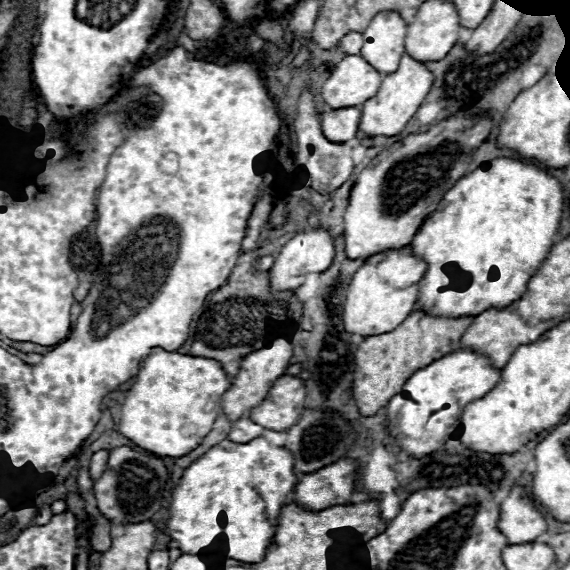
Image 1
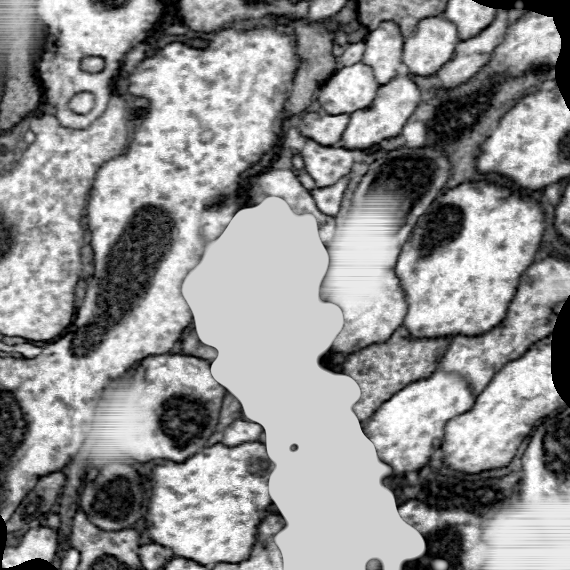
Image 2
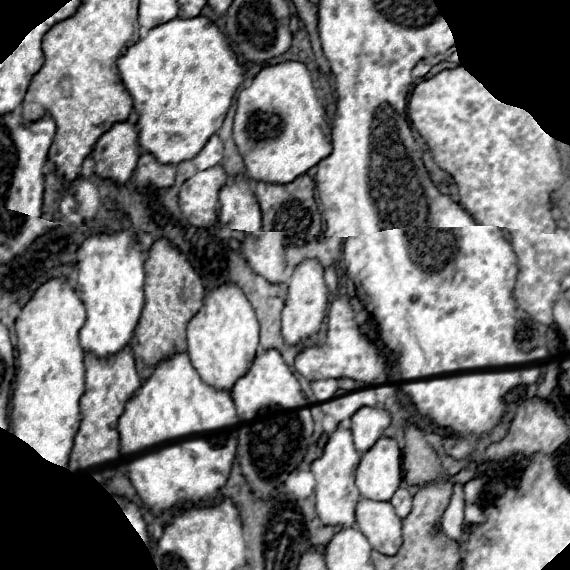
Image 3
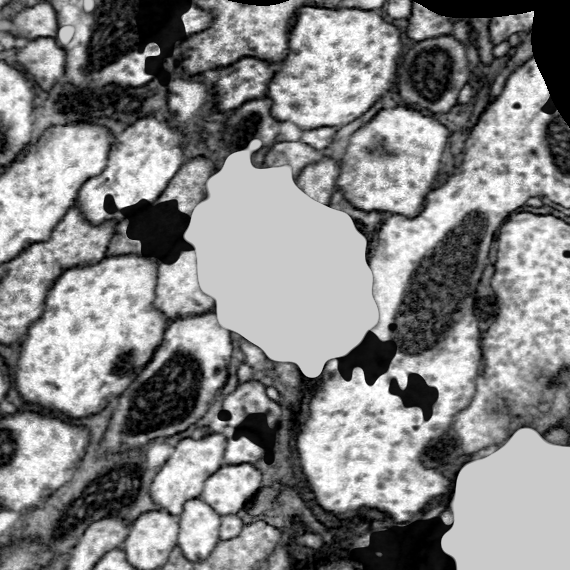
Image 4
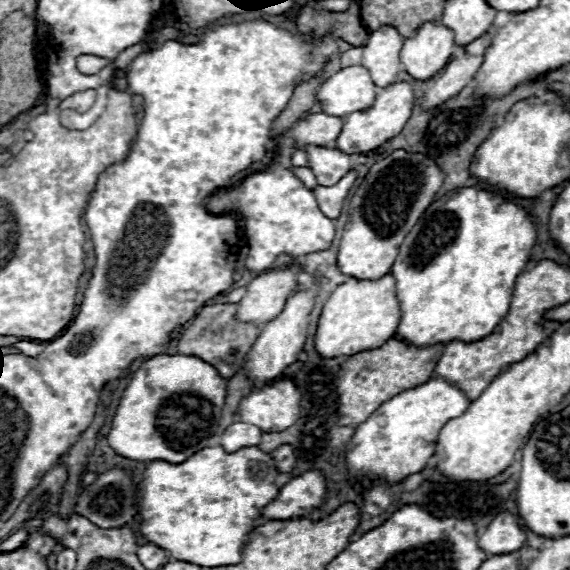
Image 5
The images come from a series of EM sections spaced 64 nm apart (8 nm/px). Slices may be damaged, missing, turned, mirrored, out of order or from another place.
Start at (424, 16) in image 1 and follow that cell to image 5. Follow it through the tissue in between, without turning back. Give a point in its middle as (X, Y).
(426, 53)

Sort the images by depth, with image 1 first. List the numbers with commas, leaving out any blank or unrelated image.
1, 4, 3, 2, 5

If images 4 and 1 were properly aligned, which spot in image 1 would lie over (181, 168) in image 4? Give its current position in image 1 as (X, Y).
(383, 407)

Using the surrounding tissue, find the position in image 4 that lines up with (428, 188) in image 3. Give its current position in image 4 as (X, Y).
(469, 301)

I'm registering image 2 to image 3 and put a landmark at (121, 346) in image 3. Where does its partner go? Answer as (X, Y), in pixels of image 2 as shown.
(450, 368)

